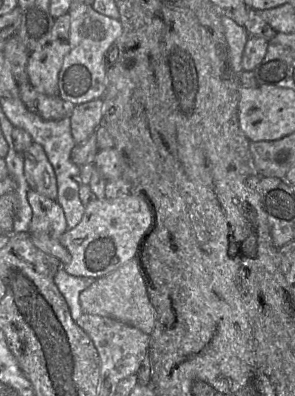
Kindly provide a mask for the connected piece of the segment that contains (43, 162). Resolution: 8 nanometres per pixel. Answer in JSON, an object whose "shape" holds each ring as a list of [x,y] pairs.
{"shape":[[[33,142],[22,154],[24,174],[31,190],[50,199],[57,199],[57,180],[44,148]]]}

